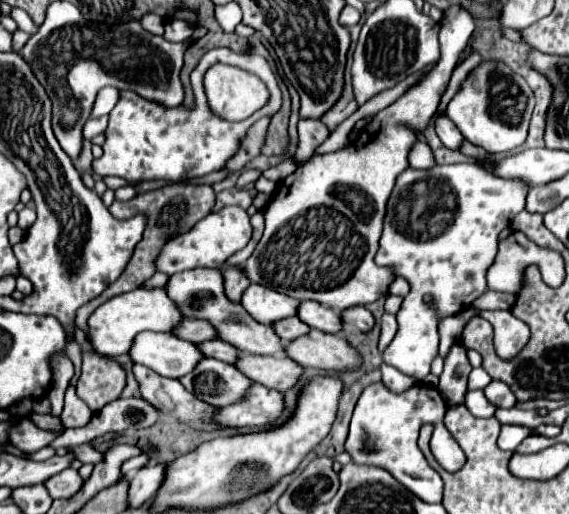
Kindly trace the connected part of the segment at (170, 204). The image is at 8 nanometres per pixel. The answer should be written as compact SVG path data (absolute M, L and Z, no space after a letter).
M179 181L179 183L171 183L171 185L165 185L161 189L153 189L153 191L147 191L147 193L137 193L131 201L119 201L115 199L113 205L109 207L109 211L117 217L117 219L129 219L133 217L135 213L147 213L149 215L149 223L145 227L145 233L143 233L143 239L137 243L135 251L133 251L133 257L129 261L129 265L125 267L125 271L121 273L121 277L109 285L109 289L105 289L105 293L97 295L93 301L87 301L85 305L81 305L77 309L77 325L81 331L85 331L85 325L87 325L87 319L89 315L93 313L93 309L97 309L101 303L105 303L107 299L115 297L115 295L121 295L121 293L127 293L127 291L133 291L137 289L145 279L149 279L153 273L155 273L155 267L153 267L153 261L159 253L159 249L163 247L165 241L173 239L175 235L181 235L185 231L189 231L201 217L209 215L213 211L213 205L215 205L215 191L211 185L193 185L193 183L185 183L185 181Z

